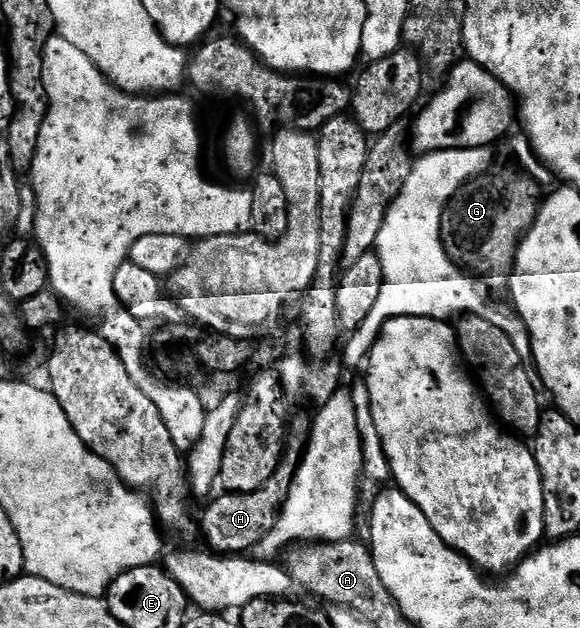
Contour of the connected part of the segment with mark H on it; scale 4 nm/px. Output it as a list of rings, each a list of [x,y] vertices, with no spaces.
[[[299,418],[292,421],[289,426],[289,437],[285,443],[282,458],[279,459],[277,472],[261,488],[257,488],[252,494],[238,492],[223,492],[212,497],[206,503],[207,511],[201,514],[201,534],[208,542],[210,549],[216,554],[224,556],[243,556],[254,551],[259,541],[275,527],[279,514],[289,494],[289,488],[295,479],[295,473],[299,462],[303,458],[303,452],[307,449],[307,439],[311,437],[311,422],[308,419]]]

